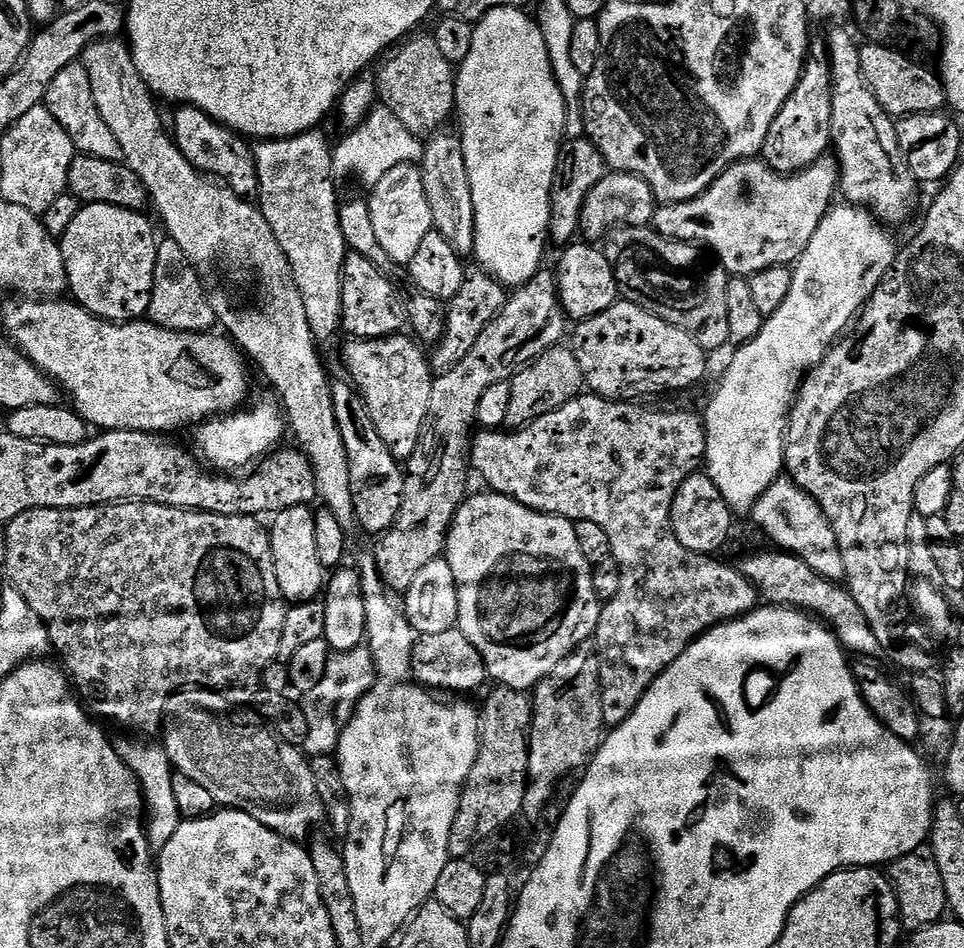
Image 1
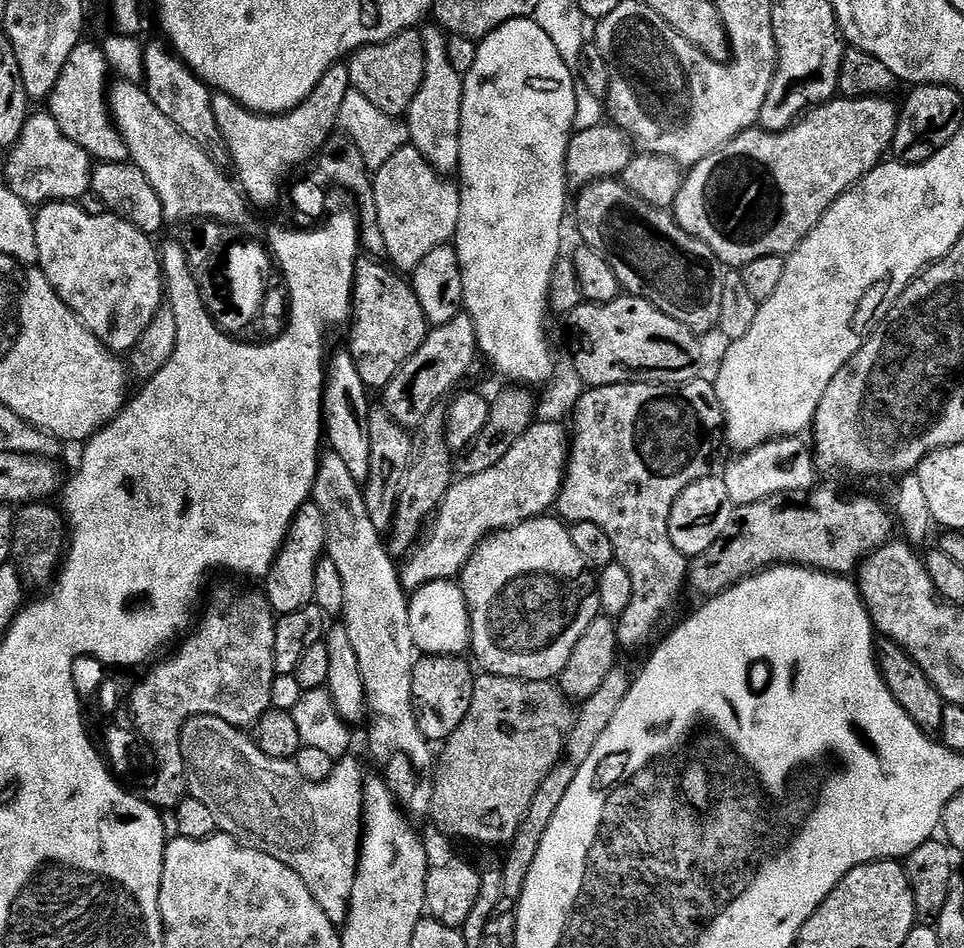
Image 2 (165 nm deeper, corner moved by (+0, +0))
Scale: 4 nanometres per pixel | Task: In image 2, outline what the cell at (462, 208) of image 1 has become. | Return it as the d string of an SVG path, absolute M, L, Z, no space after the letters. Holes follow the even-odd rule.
M439 25L421 29L424 48L424 72L419 87L406 113L409 141L420 151L433 169L441 174L452 174L460 165L461 102L464 93L463 75L454 70L448 58L447 35Z

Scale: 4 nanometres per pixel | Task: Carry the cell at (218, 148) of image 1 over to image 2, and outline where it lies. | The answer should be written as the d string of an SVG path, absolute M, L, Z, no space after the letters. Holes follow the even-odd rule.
M165 41L148 42L144 47L144 87L151 94L151 100L170 118L185 136L203 141L205 134L215 135L213 118L213 97L207 84L192 72L191 68L167 46Z

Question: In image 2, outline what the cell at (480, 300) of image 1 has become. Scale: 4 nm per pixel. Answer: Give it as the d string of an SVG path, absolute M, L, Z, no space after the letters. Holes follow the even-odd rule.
M461 314L444 325L433 327L422 346L405 362L396 379L388 384L383 393L383 407L393 421L408 430L418 428L426 414L437 407L439 399L444 395L447 397L457 387L455 384L463 378L472 359L478 356L478 349L476 330L467 315Z

